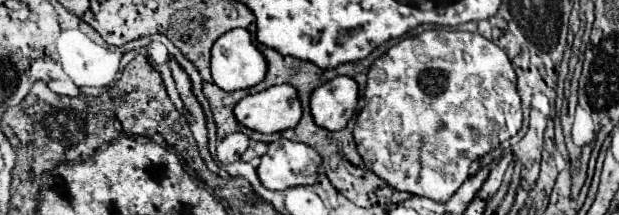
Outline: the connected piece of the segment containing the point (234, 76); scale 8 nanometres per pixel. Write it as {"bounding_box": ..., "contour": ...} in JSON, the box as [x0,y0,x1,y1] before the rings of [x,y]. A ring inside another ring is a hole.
{"bounding_box":[211,28,267,92],"contour":[[[235,28],[225,32],[211,50],[211,76],[219,88],[225,92],[241,90],[241,88],[253,88],[259,84],[267,74],[267,62],[261,50],[251,42],[251,34],[245,28]]]}

